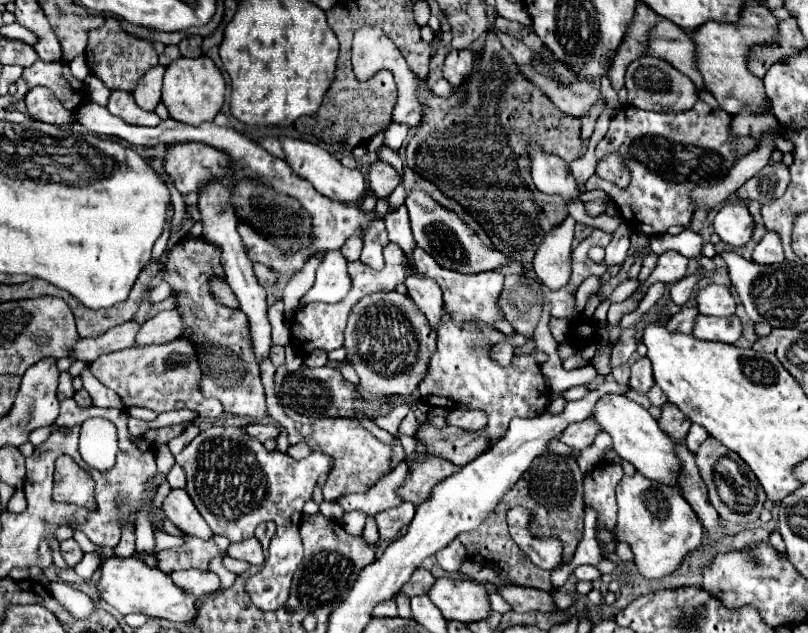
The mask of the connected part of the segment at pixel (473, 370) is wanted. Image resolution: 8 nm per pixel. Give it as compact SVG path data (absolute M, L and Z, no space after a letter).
M448 312L442 316L442 324L438 328L438 350L434 352L426 378L420 382L418 390L420 396L430 402L430 396L446 398L450 408L468 408L468 410L482 410L488 414L486 432L490 442L500 440L508 430L508 424L514 416L520 418L534 418L542 414L548 406L550 394L546 392L544 376L540 372L538 362L530 354L516 356L510 368L500 368L496 362L490 360L486 354L488 348L504 338L502 332L492 328L484 328L484 324L476 326L466 322L462 328L452 322Z

